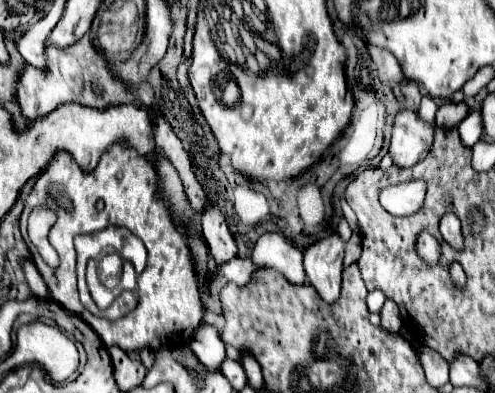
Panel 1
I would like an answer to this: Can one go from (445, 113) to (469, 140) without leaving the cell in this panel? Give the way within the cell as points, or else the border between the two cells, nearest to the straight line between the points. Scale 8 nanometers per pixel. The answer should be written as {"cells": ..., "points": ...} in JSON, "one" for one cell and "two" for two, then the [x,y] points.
{"cells":"two","points":[[457,128],[459,126],[459,123],[461,123],[461,121],[470,113],[471,109]]}

